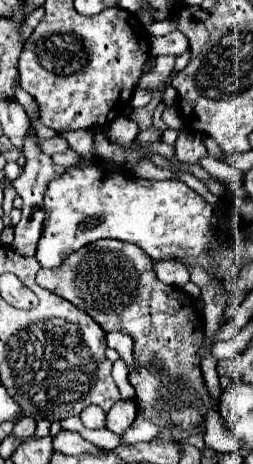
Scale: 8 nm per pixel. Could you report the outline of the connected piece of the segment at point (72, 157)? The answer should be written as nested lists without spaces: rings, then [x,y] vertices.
[[[68,149],[64,153],[56,153],[52,159],[56,165],[62,165],[62,167],[72,167],[72,165],[80,163],[80,157],[76,157],[76,153],[72,149]]]

